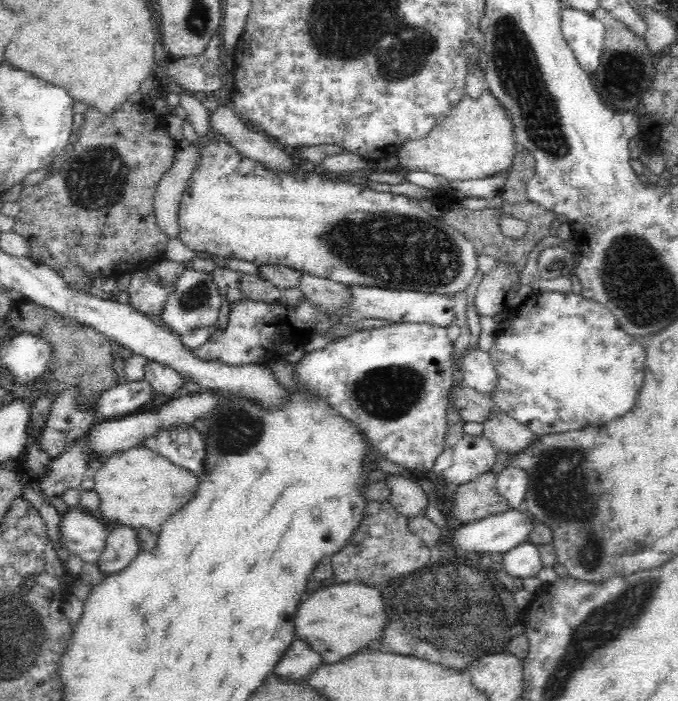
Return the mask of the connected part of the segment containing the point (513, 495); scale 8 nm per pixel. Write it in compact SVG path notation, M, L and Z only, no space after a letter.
M510 465L498 473L496 491L508 499L512 508L518 508L520 502L526 500L528 480L528 471L518 465Z

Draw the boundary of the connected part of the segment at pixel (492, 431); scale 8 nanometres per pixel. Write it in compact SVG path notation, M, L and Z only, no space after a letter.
M498 410L492 420L483 423L483 435L488 437L499 453L507 456L522 454L539 436L528 426L514 420L505 412Z

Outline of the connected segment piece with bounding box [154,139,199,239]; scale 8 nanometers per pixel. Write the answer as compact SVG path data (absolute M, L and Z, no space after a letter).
M184 139L176 150L176 162L171 170L160 178L154 194L156 221L166 231L168 238L178 238L177 214L187 180L199 155L199 145Z

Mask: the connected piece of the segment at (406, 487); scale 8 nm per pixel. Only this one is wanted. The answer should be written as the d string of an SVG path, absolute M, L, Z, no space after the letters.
M400 475L388 476L385 480L392 489L390 503L396 511L407 517L424 517L428 508L428 498L418 483Z

